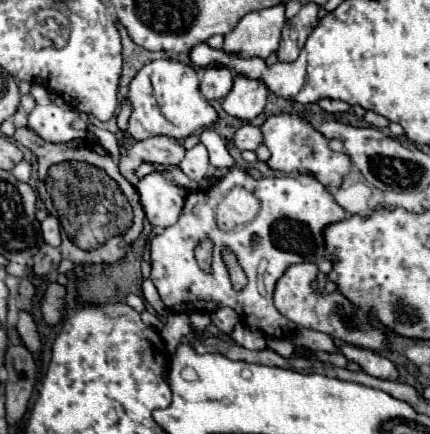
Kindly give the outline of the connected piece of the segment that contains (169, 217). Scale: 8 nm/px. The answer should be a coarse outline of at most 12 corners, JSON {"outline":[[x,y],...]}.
{"outline":[[161,171],[139,179],[137,191],[153,227],[179,219],[187,191]]}

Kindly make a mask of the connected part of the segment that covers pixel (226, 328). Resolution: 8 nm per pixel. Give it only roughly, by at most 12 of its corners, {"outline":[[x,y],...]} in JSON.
{"outline":[[229,307],[211,313],[211,321],[219,331],[229,331],[239,323],[239,317]]}

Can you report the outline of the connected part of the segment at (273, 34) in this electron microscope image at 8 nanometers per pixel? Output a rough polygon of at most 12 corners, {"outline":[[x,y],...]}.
{"outline":[[285,3],[247,13],[225,35],[225,53],[275,53]]}

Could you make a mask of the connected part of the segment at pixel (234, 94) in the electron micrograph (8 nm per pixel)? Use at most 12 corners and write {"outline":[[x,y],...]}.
{"outline":[[233,77],[223,109],[253,121],[267,103],[265,81]]}

